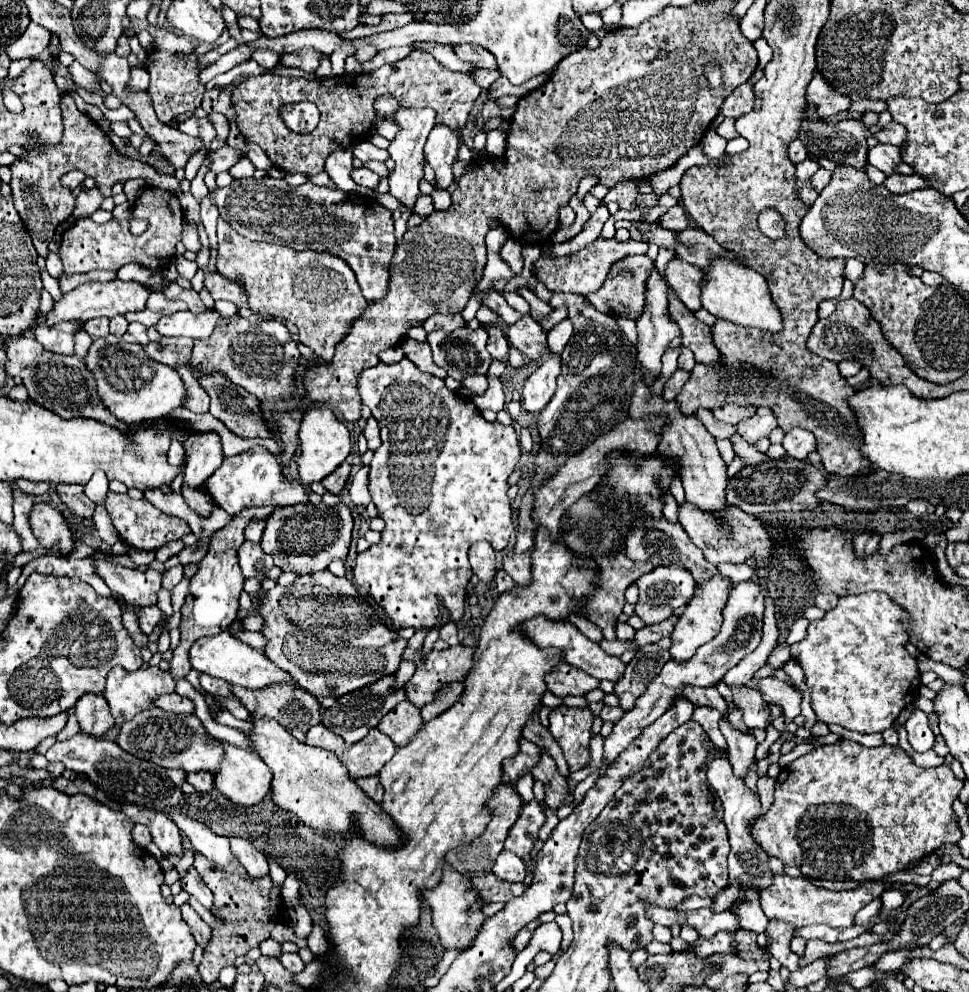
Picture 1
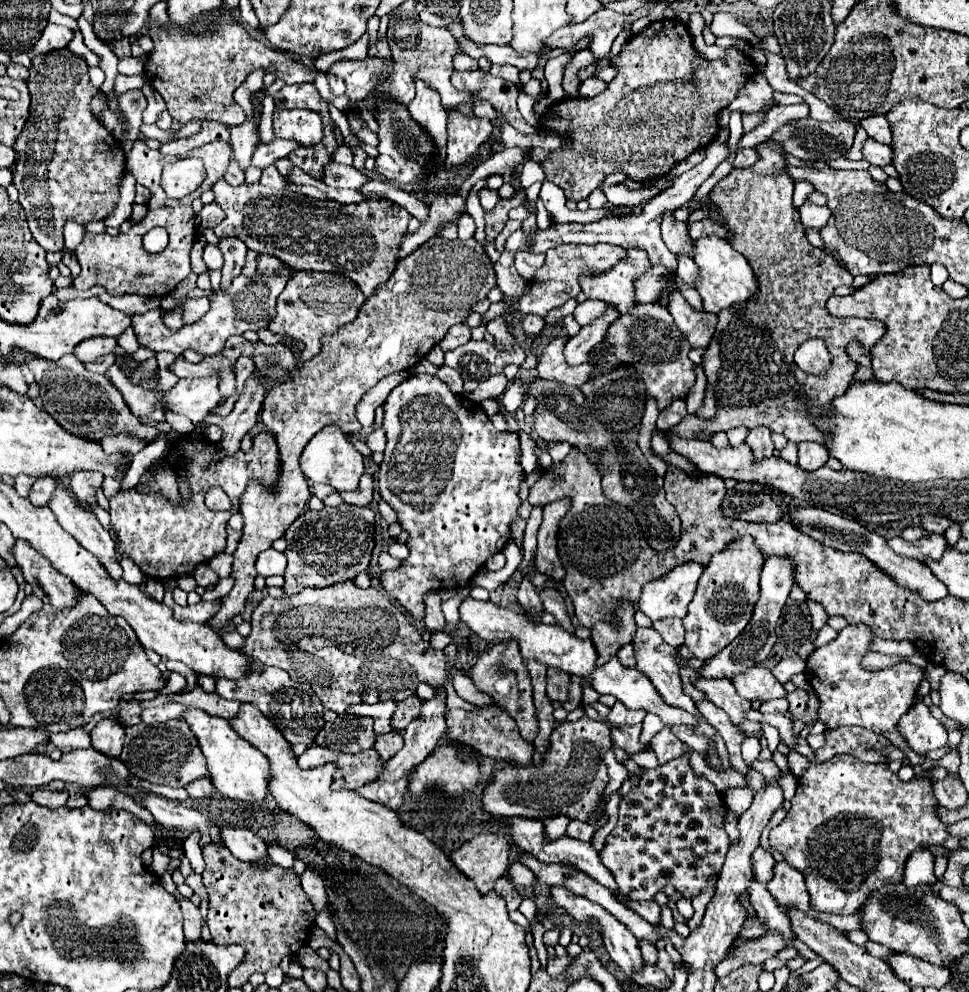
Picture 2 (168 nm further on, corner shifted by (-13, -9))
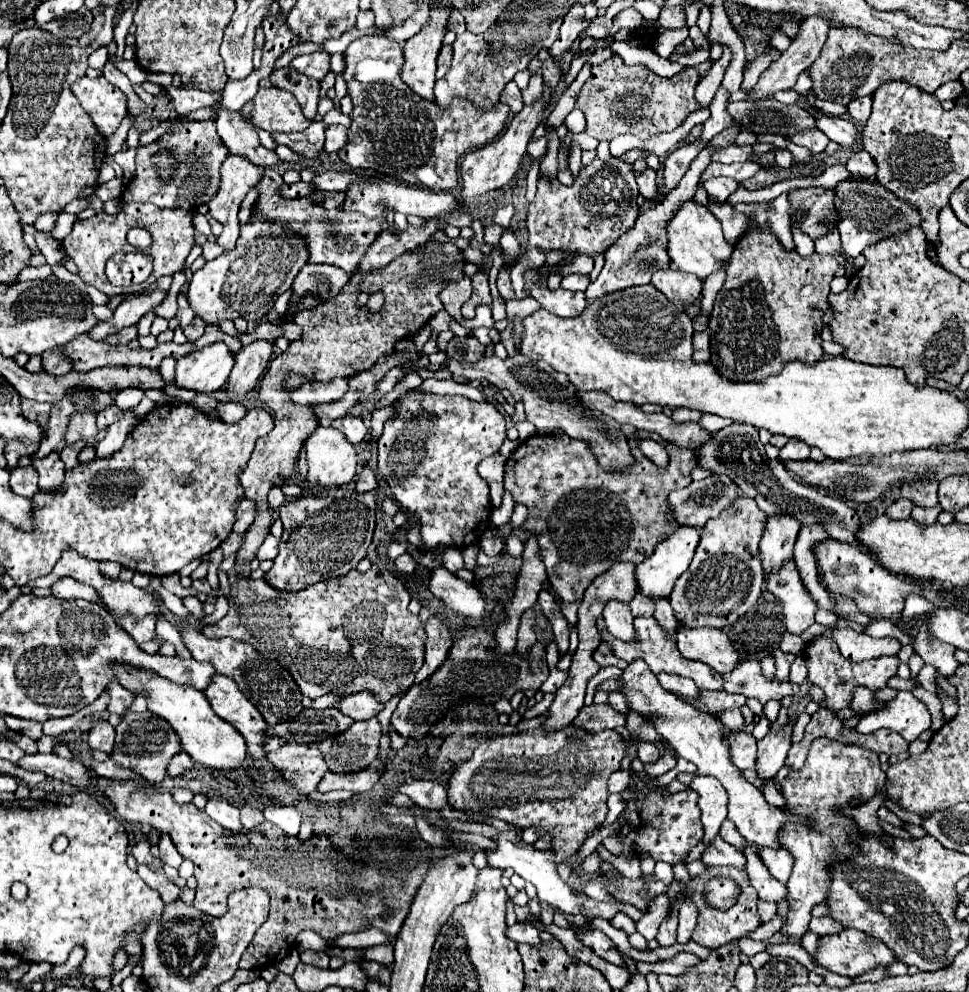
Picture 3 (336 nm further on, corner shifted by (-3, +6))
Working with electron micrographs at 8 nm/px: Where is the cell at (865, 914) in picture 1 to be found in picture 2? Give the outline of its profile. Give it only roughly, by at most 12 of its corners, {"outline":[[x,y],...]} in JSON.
{"outline":[[751,880],[747,892],[767,932],[795,940],[787,914],[763,884]]}

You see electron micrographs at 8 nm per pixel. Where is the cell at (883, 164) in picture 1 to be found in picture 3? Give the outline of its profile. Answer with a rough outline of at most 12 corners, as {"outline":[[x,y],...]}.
{"outline":[[815,115],[817,127],[841,147],[861,139],[851,119]]}

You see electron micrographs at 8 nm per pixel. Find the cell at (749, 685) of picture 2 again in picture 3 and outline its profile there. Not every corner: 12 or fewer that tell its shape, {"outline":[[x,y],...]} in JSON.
{"outline":[[681,627],[679,651],[721,675],[745,655],[721,629]]}

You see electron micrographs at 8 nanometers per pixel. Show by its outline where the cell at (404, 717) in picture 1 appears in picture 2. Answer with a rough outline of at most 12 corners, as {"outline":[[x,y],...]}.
{"outline":[[397,732],[381,734],[375,740],[375,752],[389,760],[403,748],[403,736]]}

